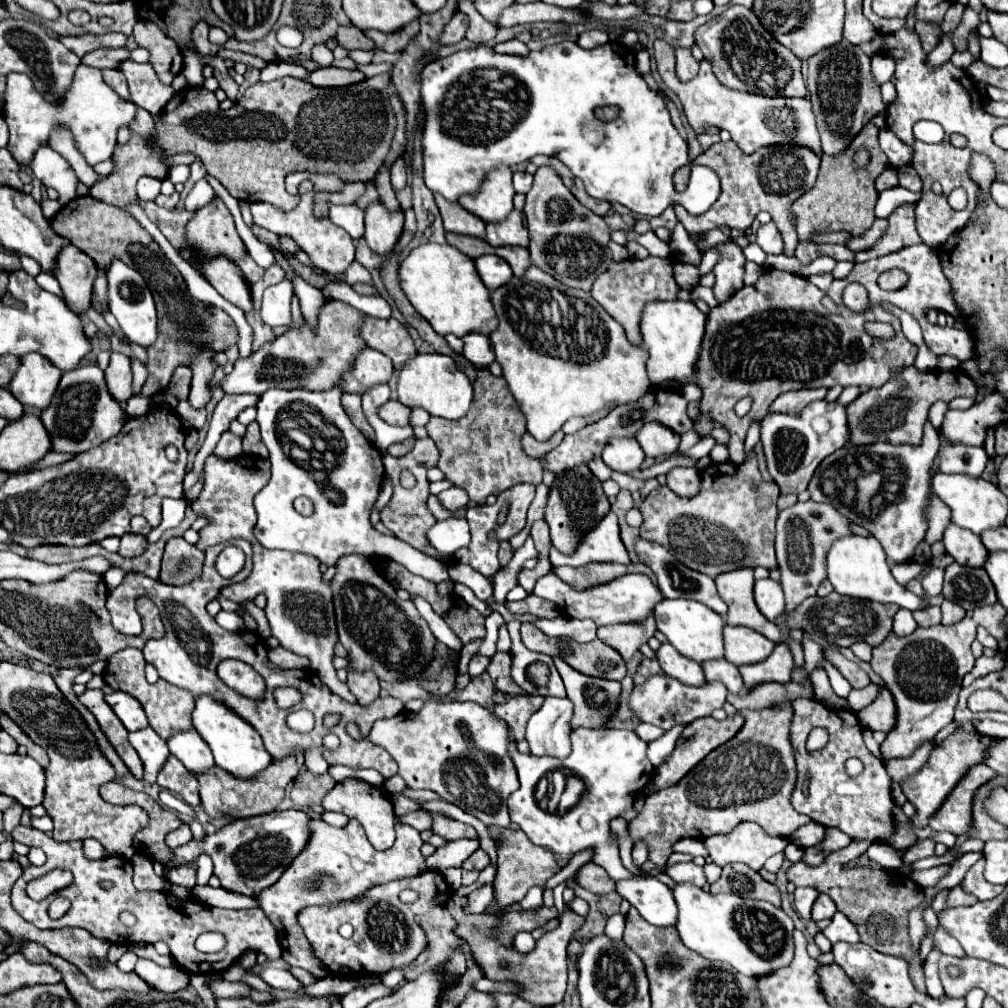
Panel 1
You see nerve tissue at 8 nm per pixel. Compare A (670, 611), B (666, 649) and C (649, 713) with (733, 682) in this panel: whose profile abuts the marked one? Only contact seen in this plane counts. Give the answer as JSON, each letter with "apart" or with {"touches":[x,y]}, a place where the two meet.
{"A":{"touches":[711,659]},"B":{"touches":[703,672]},"C":{"touches":[721,683]}}

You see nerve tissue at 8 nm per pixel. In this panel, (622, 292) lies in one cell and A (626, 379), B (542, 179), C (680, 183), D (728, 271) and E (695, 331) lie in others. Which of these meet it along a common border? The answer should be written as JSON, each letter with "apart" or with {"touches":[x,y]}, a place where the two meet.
{"A":{"touches":[614,320]},"B":{"touches":[600,275]},"C":"apart","D":"apart","E":{"touches":[641,312]}}

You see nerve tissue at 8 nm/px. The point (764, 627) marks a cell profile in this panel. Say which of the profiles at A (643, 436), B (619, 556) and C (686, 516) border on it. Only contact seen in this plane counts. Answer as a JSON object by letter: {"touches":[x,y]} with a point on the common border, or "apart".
{"A":"apart","B":"apart","C":{"touches":[733,570]}}

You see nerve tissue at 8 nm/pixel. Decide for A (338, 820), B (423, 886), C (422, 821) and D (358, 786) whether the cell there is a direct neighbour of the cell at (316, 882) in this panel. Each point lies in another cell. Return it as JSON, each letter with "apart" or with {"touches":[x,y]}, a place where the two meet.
{"A":{"touches":[332,825]},"B":{"touches":[336,901]},"C":{"touches":[407,824]},"D":{"touches":[368,837]}}

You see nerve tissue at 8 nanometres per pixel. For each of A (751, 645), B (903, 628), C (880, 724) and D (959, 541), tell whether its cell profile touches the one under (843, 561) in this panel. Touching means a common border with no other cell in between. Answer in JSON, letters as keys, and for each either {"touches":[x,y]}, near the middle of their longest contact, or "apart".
{"A":"apart","B":{"touches":[908,609]},"C":"apart","D":"apart"}

